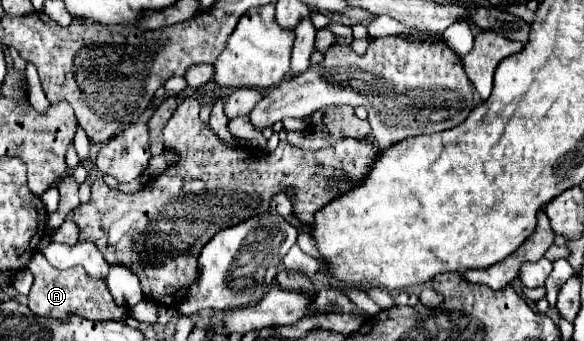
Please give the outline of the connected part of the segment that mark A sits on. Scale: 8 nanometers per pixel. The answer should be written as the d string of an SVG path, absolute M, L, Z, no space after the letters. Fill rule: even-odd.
M36 252L28 264L28 270L34 274L34 284L28 294L28 308L34 314L54 318L54 320L68 320L70 314L76 314L86 320L114 320L114 322L126 324L128 310L122 310L114 302L114 296L110 294L104 280L94 280L86 276L86 270L82 266L56 270L56 268L50 268L50 264L40 252Z

